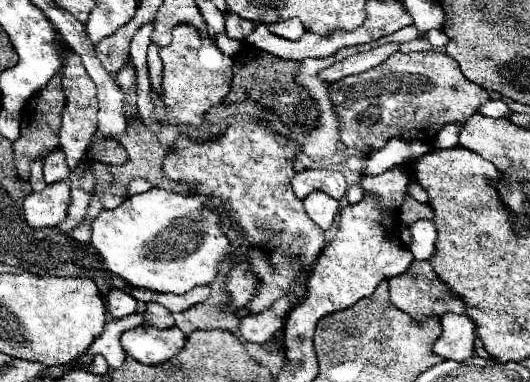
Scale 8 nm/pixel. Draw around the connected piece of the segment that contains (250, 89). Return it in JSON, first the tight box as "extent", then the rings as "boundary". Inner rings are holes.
{"extent":[226,45,318,131],"boundary":[[[244,45],[234,55],[234,79],[232,89],[226,97],[226,105],[240,103],[244,99],[260,103],[264,109],[276,113],[286,127],[292,131],[312,131],[318,125],[318,107],[314,99],[310,99],[308,91],[304,91],[294,79],[300,73],[298,61],[280,59],[276,55],[268,55],[266,51],[260,51],[252,45]]]}

